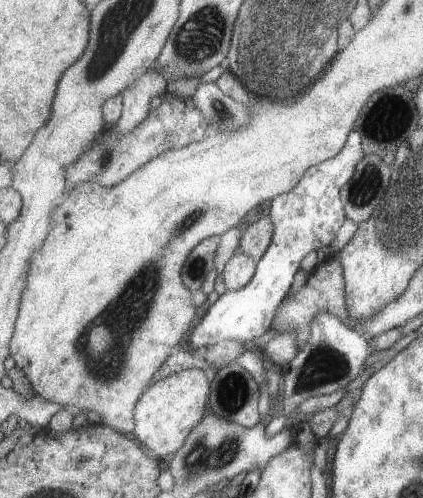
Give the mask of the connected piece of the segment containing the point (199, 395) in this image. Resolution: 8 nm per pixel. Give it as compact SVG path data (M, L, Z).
M200 368L181 370L147 388L135 407L136 429L134 436L154 455L162 458L175 454L185 446L189 434L208 413L209 398L212 395L212 382Z

